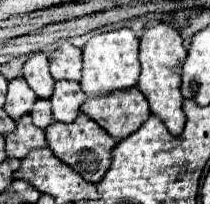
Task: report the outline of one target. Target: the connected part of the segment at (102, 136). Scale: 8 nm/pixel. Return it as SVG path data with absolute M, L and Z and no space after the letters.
M80 113L74 123L52 123L50 127L44 129L44 133L46 133L46 141L52 153L62 163L70 165L76 173L80 173L88 183L98 183L110 169L112 149L116 141L96 121L88 119L84 113Z

